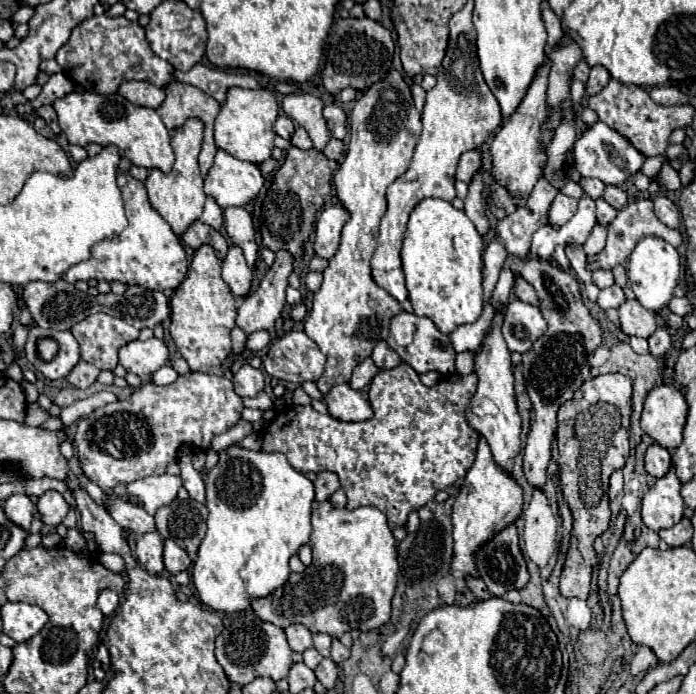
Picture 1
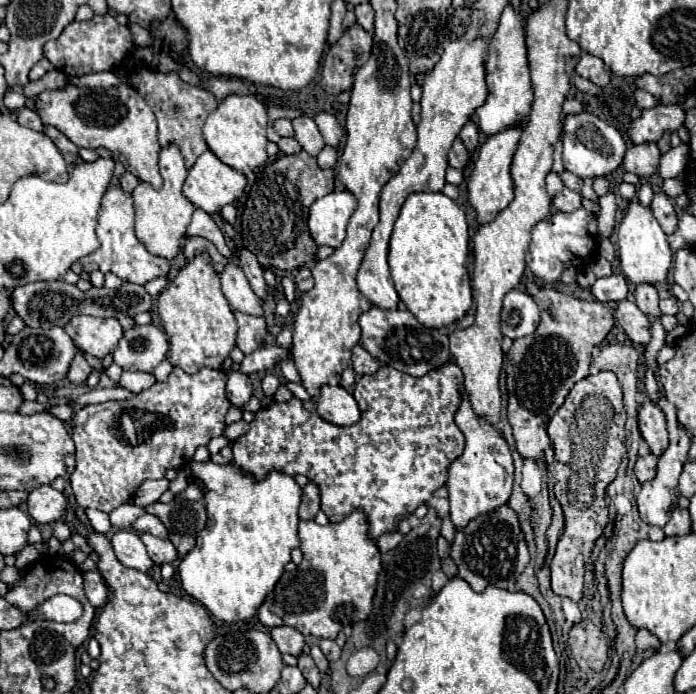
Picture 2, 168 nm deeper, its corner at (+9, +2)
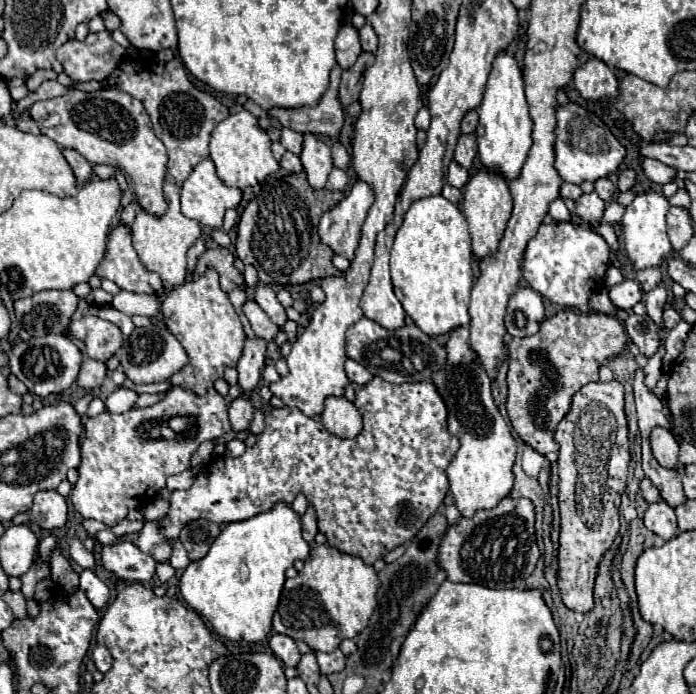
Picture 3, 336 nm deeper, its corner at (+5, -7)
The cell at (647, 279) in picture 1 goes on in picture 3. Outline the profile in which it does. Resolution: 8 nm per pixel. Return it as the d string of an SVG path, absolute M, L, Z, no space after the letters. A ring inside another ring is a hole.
M645 192L639 194L625 210L623 214L623 234L625 234L625 250L627 258L633 264L633 270L645 270L645 268L661 268L667 262L667 256L671 256L673 248L667 236L667 224L665 224L665 214L669 210L669 202L663 194L659 192Z

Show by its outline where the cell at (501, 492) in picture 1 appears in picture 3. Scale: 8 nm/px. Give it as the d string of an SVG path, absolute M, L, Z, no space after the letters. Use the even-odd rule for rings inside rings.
M455 328L449 334L449 342L445 346L449 362L441 374L433 376L433 384L441 392L449 410L449 432L455 434L461 442L457 456L447 468L447 478L455 506L463 518L471 518L477 510L493 508L511 494L515 462L515 438L493 404L491 382L487 374L473 362L467 340L467 328Z

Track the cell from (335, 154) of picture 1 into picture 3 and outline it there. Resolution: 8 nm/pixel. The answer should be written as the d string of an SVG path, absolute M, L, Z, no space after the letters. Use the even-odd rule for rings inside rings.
M333 168L331 174L329 174L329 178L327 178L325 188L327 190L345 190L345 186L347 186L347 174L345 174L345 170Z

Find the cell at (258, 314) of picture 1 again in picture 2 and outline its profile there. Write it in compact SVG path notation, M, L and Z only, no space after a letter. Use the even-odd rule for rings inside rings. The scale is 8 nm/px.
M235 311L235 319L239 325L239 333L237 333L237 347L249 355L253 351L257 351L259 347L263 347L265 337L267 337L267 327L265 327L265 319L263 317L253 317L253 315L245 315Z

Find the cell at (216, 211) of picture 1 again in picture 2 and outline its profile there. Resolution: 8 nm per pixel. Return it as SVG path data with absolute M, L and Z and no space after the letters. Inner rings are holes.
M197 209L197 211L193 213L193 219L191 219L185 235L187 235L187 237L205 237L205 239L209 239L225 257L229 257L229 259L233 259L233 257L239 259L239 251L237 251L237 249L229 249L229 245L225 243L223 233L221 233L221 229L217 227L217 223L213 221L213 217L207 215L207 213L201 211L201 209Z

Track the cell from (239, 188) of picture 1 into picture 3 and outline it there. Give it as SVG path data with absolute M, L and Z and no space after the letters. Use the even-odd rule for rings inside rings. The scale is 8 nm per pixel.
M207 158L203 162L199 162L191 176L181 184L181 212L191 218L197 220L201 226L207 228L221 228L223 226L223 214L229 208L237 208L239 202L243 198L243 192L239 188L227 186L215 172L215 164Z

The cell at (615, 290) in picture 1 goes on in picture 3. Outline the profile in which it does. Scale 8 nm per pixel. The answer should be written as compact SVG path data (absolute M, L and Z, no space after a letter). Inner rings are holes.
M623 280L621 284L615 284L611 288L607 288L609 300L623 310L633 308L633 304L643 300L643 292L641 286L637 286L637 280Z

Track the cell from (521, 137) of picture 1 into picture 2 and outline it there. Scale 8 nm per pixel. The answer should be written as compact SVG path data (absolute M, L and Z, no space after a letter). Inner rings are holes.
M507 129L503 133L489 137L479 149L479 157L467 179L467 199L471 209L475 211L477 225L485 225L493 221L499 215L499 211L503 211L513 201L513 179L509 173L509 165L517 149L519 135L521 135L521 129Z

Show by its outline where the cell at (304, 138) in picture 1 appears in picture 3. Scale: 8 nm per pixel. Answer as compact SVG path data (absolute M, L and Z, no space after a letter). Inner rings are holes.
M285 152L283 160L281 160L279 164L281 164L281 168L285 168L289 174L295 174L295 172L301 172L301 170L303 170L299 156L293 154L293 152Z

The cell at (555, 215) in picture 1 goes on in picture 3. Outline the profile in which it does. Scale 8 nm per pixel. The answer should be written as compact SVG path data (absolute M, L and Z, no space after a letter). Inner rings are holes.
M597 192L583 194L575 202L575 214L581 216L589 224L597 224L601 220L601 216L603 216L603 210L605 210L605 202L597 196Z

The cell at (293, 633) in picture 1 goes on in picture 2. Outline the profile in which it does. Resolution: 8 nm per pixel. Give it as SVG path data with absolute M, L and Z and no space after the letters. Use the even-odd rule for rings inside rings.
M273 627L271 637L277 643L281 653L289 653L289 655L295 655L295 657L301 655L305 639L297 629L293 629L293 627Z

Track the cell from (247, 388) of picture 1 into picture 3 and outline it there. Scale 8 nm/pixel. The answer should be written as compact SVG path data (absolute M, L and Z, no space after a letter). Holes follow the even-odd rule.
M239 396L229 404L229 422L235 432L247 430L251 424L251 418L253 418L253 404L249 398Z

